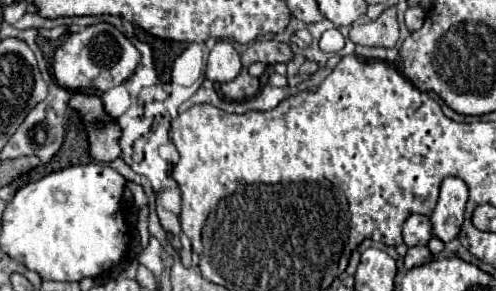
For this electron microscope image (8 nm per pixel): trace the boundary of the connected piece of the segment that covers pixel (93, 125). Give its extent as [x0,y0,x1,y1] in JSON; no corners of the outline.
[69,94,121,164]

